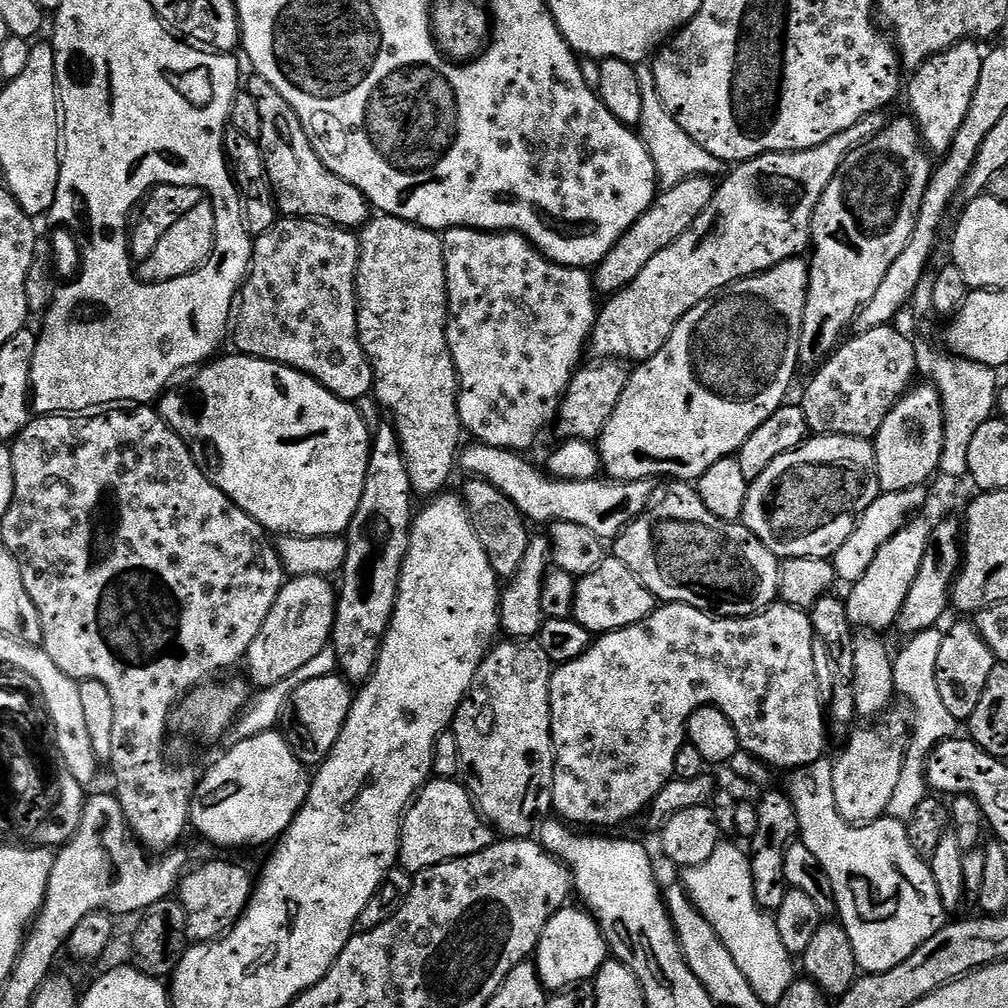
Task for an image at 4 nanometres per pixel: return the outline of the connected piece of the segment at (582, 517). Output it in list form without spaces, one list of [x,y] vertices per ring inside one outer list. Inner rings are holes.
[[[479,442],[471,446],[473,448],[465,447],[459,453],[459,467],[464,467],[468,474],[490,482],[495,488],[502,490],[502,494],[506,494],[506,498],[510,498],[510,502],[518,506],[525,520],[533,525],[550,526],[554,522],[574,522],[577,526],[586,526],[586,530],[590,530],[590,534],[594,534],[599,540],[612,542],[626,530],[630,522],[637,520],[654,500],[652,480],[558,480],[547,471],[539,472],[530,461],[520,457],[523,455],[519,451],[495,448]]]

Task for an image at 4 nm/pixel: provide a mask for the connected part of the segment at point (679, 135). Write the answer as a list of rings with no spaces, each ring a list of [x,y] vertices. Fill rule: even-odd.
[[[637,67],[636,73],[638,86],[642,86],[642,118],[638,125],[638,135],[654,162],[659,187],[665,189],[678,186],[678,182],[686,182],[686,178],[695,176],[719,177],[725,171],[725,161],[714,158],[714,154],[702,150],[702,146],[698,146],[698,142],[694,142],[694,138],[690,138],[690,134],[686,134],[686,130],[682,130],[678,122],[674,122],[674,118],[670,118],[666,106],[662,106],[656,93],[656,83],[651,67]]]

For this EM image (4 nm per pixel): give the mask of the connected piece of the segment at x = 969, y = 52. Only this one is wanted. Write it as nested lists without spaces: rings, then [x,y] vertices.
[[[971,39],[962,40],[945,52],[937,52],[911,73],[912,81],[909,84],[907,81],[906,96],[908,92],[908,100],[912,103],[910,116],[915,120],[920,138],[929,153],[943,154],[950,150],[950,142],[954,134],[958,134],[966,118],[966,110],[970,110],[970,98],[974,98],[974,90],[978,90],[978,78],[982,74],[985,58],[980,48],[981,45]]]

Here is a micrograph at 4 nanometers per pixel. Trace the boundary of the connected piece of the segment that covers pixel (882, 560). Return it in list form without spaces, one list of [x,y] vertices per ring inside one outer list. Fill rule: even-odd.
[[[920,518],[909,519],[904,528],[898,530],[898,534],[894,534],[894,538],[890,538],[890,542],[886,542],[886,546],[882,546],[882,550],[878,550],[878,554],[874,554],[874,562],[870,562],[866,574],[862,574],[862,578],[857,584],[851,585],[849,592],[852,593],[846,596],[846,603],[850,622],[857,629],[867,630],[872,634],[884,634],[887,633],[887,628],[891,629],[895,625],[898,614],[902,610],[902,602],[906,602],[906,594],[910,594],[910,586],[914,582],[914,578],[918,578],[922,558],[926,554],[928,543],[932,537],[933,525],[916,519]]]

